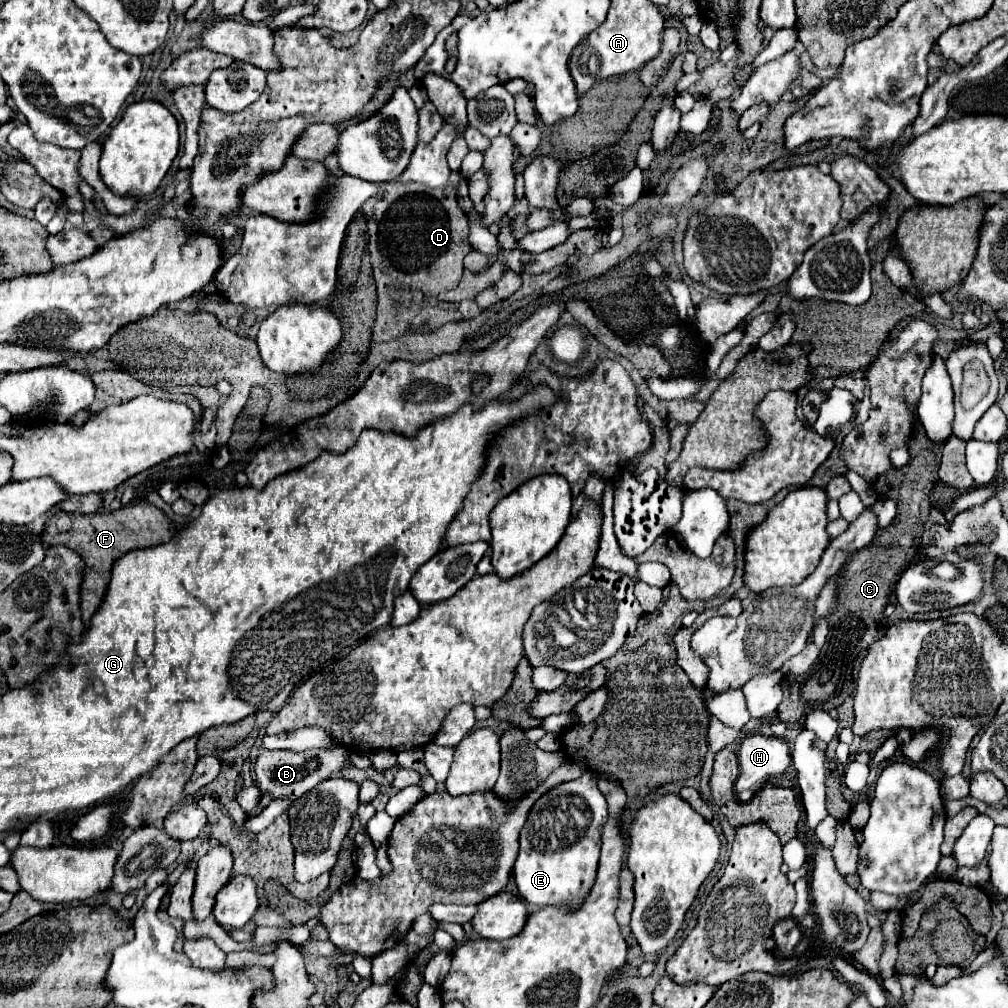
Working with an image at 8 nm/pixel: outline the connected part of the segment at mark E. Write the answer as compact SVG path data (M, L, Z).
M587 772L571 782L563 782L545 792L533 804L525 826L521 828L521 848L513 872L521 898L535 906L559 906L571 910L579 908L583 900L589 896L591 886L595 884L599 850L601 850L601 830L605 820L607 820L607 802L597 788L597 778L593 772Z

